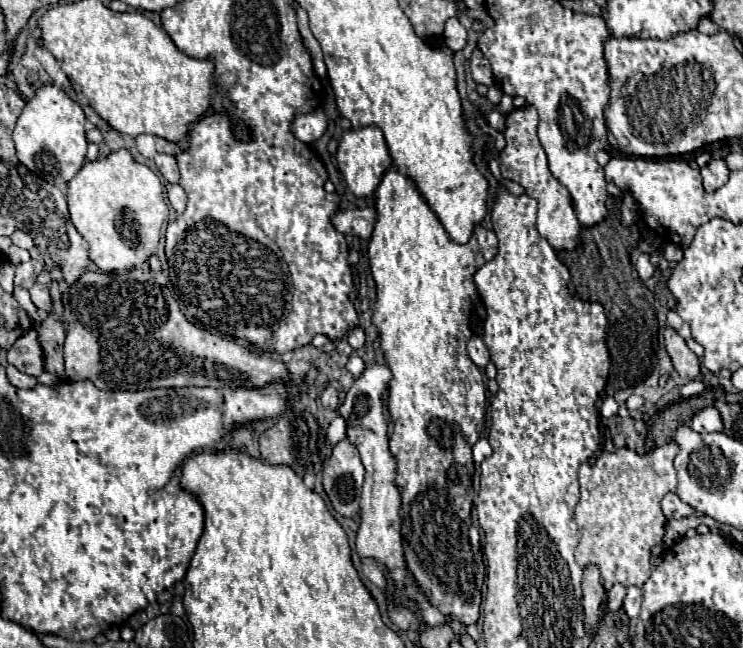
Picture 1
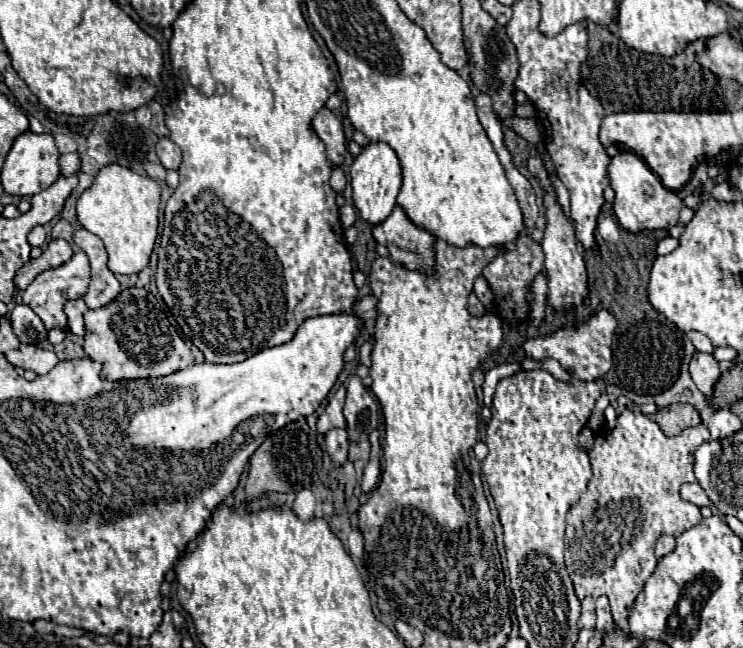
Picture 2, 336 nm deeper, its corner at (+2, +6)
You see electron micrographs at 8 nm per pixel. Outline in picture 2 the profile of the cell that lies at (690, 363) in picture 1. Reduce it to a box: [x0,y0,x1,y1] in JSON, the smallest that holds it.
[689,352,721,396]

